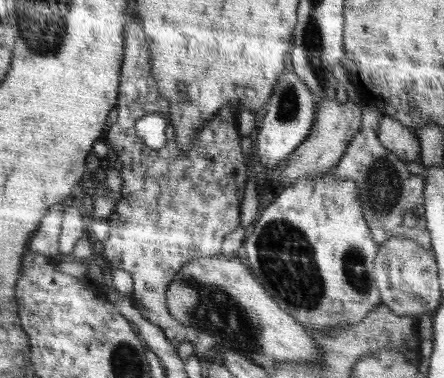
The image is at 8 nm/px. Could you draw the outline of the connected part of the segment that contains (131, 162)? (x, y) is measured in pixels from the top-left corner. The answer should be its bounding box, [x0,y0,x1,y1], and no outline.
[103,18,247,355]

